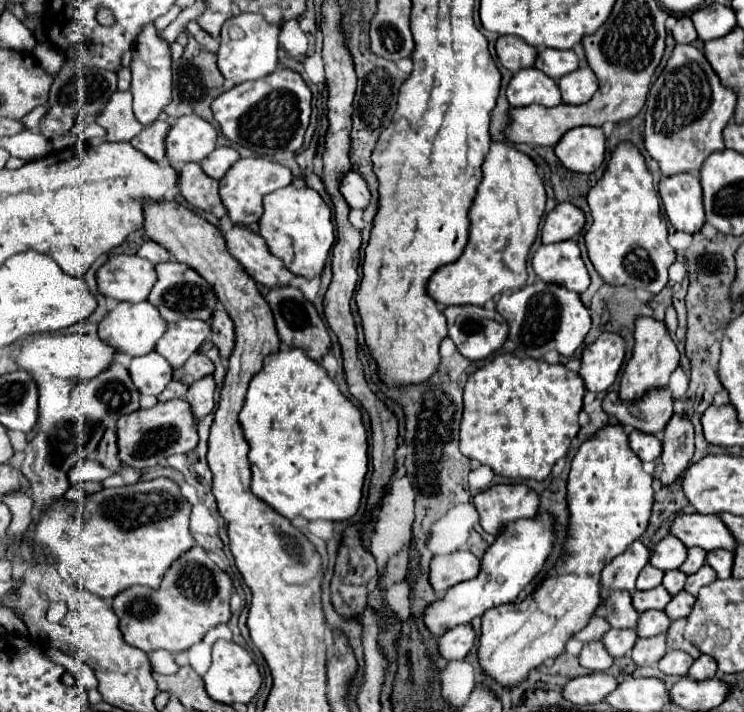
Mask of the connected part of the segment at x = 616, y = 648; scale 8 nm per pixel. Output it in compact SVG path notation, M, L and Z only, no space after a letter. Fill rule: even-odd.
M611 628L603 636L603 644L613 658L625 656L633 648L635 642L637 642L637 632L635 630L615 630L615 628Z

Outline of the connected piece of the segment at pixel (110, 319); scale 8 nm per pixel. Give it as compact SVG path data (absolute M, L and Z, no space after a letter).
M119 302L117 308L101 320L99 338L105 344L111 344L111 348L115 348L117 352L123 352L129 356L145 356L153 350L155 342L165 334L165 330L167 330L167 322L163 322L157 308L151 306L149 302L137 302L137 304Z

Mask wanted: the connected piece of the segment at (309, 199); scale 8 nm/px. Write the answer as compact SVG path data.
M289 184L287 188L275 190L263 198L263 216L259 218L259 234L265 238L269 250L285 262L285 266L305 278L319 276L329 250L335 242L335 226L331 208L313 188L295 188Z

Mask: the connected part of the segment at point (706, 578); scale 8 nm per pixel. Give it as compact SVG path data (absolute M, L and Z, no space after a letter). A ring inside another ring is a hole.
M705 564L705 566L701 566L701 568L699 568L695 574L691 574L691 576L687 578L685 590L687 590L689 594L697 596L699 588L703 588L703 586L707 586L707 584L715 582L715 580L717 580L717 574L715 574L715 570L713 570L709 564Z

